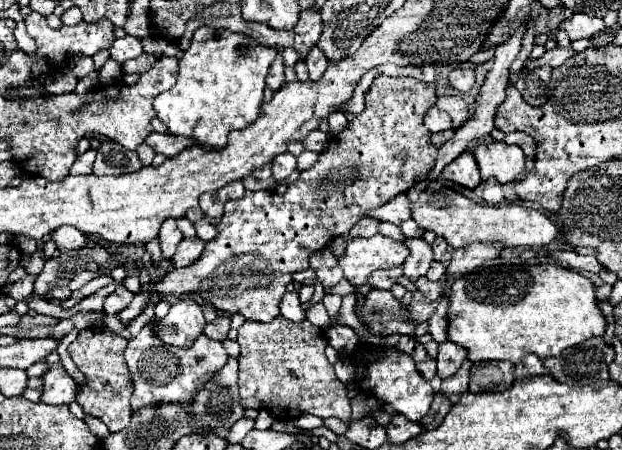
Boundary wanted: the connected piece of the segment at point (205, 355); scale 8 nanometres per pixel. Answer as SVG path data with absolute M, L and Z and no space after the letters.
M146 323L142 331L128 341L128 347L124 351L132 381L134 381L134 393L132 393L132 413L140 411L148 405L164 405L172 403L178 407L188 407L194 401L194 395L202 389L202 385L218 373L226 361L226 349L220 341L214 341L206 337L204 333L192 343L192 347L166 347L158 335L154 335L154 323Z

